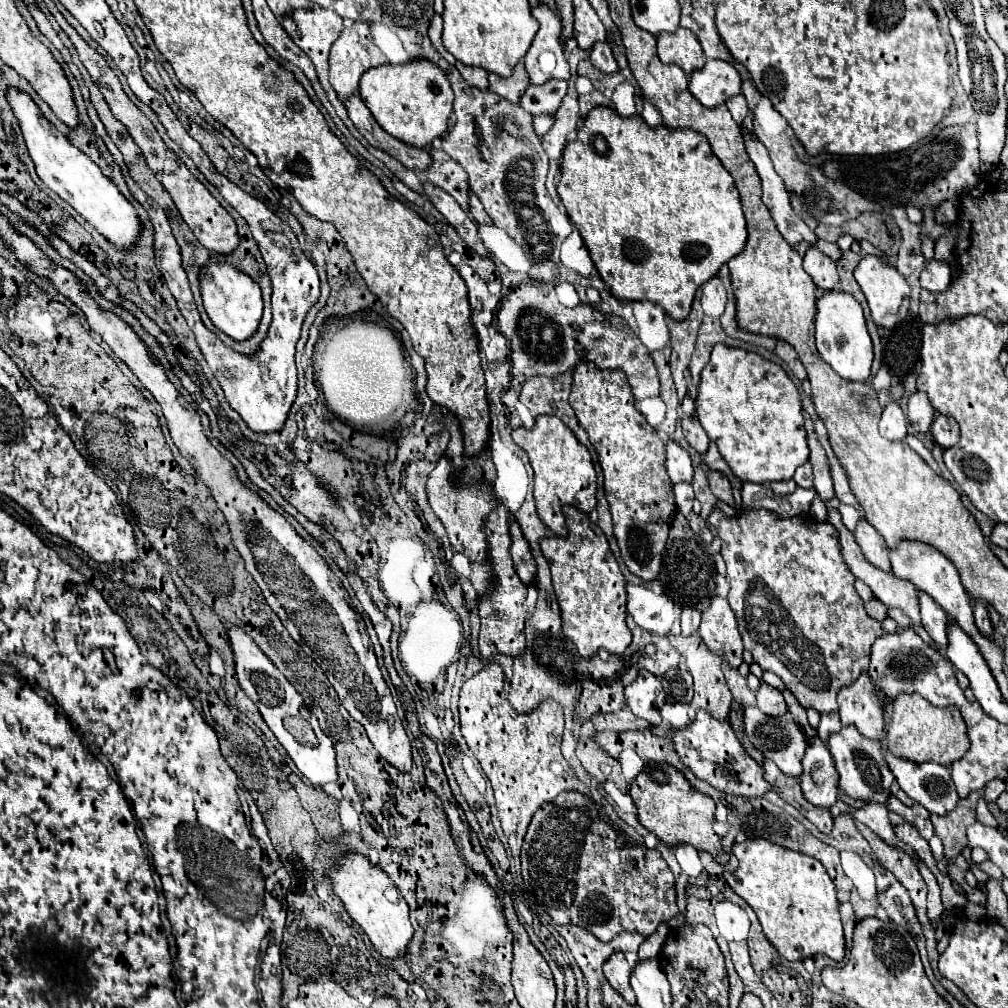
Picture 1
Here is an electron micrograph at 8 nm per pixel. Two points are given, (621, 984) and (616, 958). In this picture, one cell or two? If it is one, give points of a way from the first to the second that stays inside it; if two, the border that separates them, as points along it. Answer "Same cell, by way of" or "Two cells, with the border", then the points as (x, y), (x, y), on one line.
Same cell, by way of (618, 971)

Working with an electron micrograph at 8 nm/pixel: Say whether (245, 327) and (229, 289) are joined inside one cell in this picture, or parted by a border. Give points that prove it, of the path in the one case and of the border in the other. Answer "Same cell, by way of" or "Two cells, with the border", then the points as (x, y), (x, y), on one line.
Same cell, by way of (243, 326)

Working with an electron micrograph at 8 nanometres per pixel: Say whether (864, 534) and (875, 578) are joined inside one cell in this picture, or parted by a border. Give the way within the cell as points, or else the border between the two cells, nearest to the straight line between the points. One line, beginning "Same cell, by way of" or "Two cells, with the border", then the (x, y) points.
Two cells, with the border (853, 532), (853, 537), (863, 550), (867, 561), (883, 571), (892, 572)

